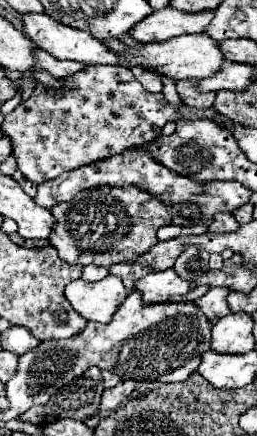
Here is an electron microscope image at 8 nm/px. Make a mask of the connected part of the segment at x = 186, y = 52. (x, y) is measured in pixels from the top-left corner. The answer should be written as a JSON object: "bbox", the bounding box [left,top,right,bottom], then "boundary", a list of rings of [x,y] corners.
{"bbox":[105,32,225,80],"boundary":[[[201,32],[201,34],[185,34],[185,36],[177,36],[177,38],[171,38],[171,40],[165,40],[165,42],[149,42],[141,48],[125,48],[119,38],[111,38],[105,42],[113,52],[125,56],[127,64],[131,66],[143,66],[143,68],[149,68],[149,70],[157,70],[159,74],[165,74],[165,76],[171,76],[175,80],[183,80],[183,78],[189,78],[189,80],[201,80],[201,78],[207,78],[207,76],[213,76],[217,74],[217,70],[221,70],[221,64],[225,62],[225,54],[221,56],[221,46],[215,38],[209,38],[209,34]]]}

